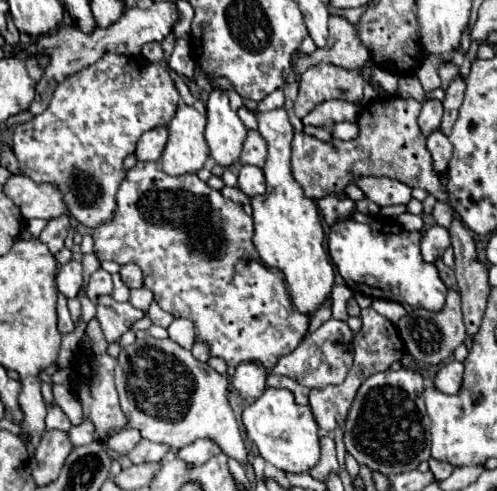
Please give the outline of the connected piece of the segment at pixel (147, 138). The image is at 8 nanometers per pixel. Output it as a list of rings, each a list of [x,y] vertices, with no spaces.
[[[159,126],[155,130],[145,132],[139,142],[137,142],[137,150],[135,156],[139,162],[159,162],[161,152],[165,148],[165,140],[167,140],[167,128]]]

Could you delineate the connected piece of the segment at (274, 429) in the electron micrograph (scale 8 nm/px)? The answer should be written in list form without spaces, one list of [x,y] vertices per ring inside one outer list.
[[[267,388],[261,398],[243,410],[243,426],[259,454],[279,470],[301,474],[313,468],[319,460],[319,426],[311,408],[295,404],[289,390]]]

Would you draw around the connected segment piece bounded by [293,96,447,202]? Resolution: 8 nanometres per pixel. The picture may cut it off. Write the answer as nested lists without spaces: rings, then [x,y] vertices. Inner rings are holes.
[[[375,98],[361,106],[357,116],[359,136],[349,142],[321,142],[313,136],[297,132],[293,140],[293,176],[303,186],[305,196],[315,202],[333,192],[337,192],[337,196],[347,196],[345,186],[355,184],[357,176],[387,176],[407,184],[409,188],[423,188],[437,200],[447,202],[447,190],[441,186],[441,178],[433,172],[433,160],[417,124],[421,108],[423,104],[413,98]]]

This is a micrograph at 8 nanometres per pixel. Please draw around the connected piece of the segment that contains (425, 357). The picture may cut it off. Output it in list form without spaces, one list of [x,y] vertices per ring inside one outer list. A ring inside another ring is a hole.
[[[449,290],[447,294],[447,304],[441,312],[429,312],[425,308],[413,308],[407,316],[403,316],[399,322],[397,322],[397,330],[399,330],[399,336],[405,344],[405,350],[419,362],[425,362],[425,364],[441,364],[445,362],[447,358],[453,356],[453,350],[463,344],[465,340],[465,326],[463,326],[463,320],[461,320],[461,298],[455,290]]]

